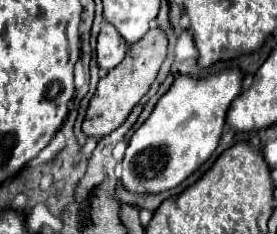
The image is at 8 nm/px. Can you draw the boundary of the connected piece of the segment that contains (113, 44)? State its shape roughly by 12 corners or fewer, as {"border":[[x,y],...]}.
{"border":[[107,22],[97,36],[97,64],[113,70],[127,44]]}

